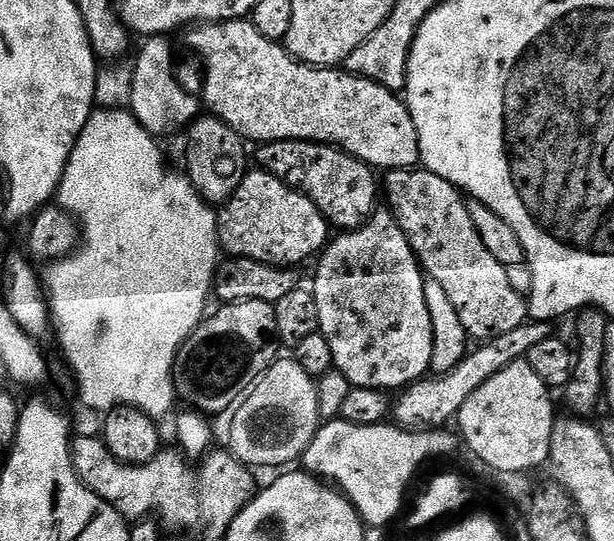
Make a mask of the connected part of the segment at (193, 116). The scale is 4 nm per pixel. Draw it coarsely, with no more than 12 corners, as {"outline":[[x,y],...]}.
{"outline":[[144,40],[129,107],[154,137],[184,132],[203,103],[173,80],[173,47]]}

